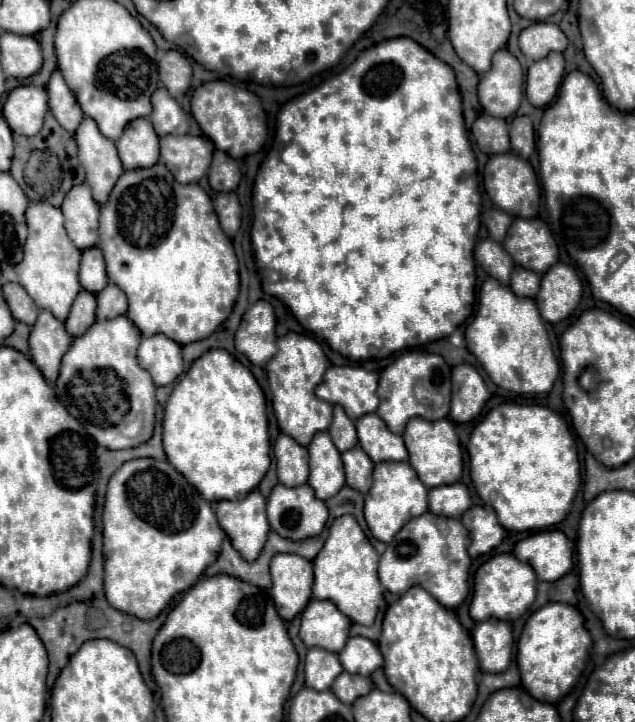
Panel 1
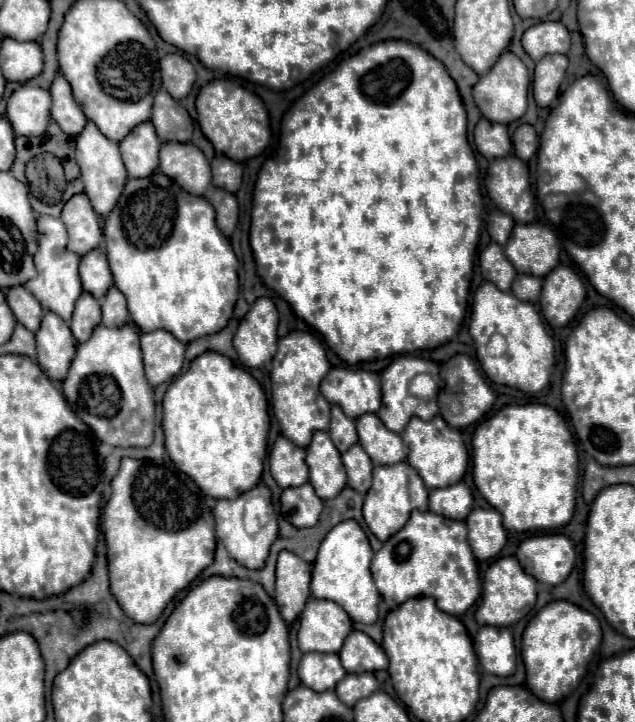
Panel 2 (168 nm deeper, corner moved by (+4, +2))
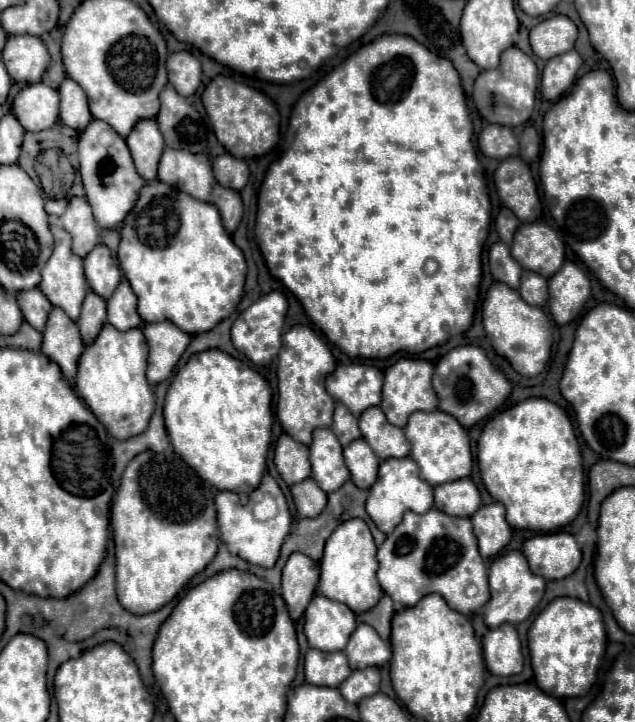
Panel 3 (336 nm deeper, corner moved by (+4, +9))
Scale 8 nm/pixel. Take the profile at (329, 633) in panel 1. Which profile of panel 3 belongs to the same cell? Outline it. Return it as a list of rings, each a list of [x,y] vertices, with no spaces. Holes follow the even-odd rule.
[[[315,595],[305,611],[305,635],[309,647],[321,651],[345,649],[355,627],[355,613],[345,603],[329,601],[325,595]]]

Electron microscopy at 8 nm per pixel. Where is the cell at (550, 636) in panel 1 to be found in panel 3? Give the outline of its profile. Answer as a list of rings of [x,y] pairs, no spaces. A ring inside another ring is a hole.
[[[573,597],[553,599],[533,621],[527,641],[535,681],[545,693],[557,699],[587,695],[597,681],[599,663],[605,657],[607,645],[603,615],[597,607]]]

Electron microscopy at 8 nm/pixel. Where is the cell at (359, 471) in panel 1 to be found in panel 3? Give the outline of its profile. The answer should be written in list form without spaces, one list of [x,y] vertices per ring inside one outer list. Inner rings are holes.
[[[357,439],[343,449],[343,457],[345,465],[351,471],[351,481],[359,489],[369,489],[377,479],[377,467],[379,467],[379,459],[369,449],[369,445],[363,439]]]

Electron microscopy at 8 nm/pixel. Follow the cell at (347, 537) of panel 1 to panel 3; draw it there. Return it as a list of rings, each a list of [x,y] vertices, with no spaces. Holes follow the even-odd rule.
[[[349,519],[341,523],[325,543],[325,555],[321,559],[321,579],[317,591],[333,601],[341,601],[353,609],[353,613],[365,613],[377,605],[383,591],[375,577],[377,559],[375,559],[375,541],[363,519]]]

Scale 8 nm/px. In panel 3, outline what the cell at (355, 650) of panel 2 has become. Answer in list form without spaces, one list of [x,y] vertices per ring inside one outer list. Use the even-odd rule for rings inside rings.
[[[361,623],[351,635],[345,653],[349,657],[351,669],[381,667],[391,659],[391,645],[389,641],[383,641],[371,625]]]

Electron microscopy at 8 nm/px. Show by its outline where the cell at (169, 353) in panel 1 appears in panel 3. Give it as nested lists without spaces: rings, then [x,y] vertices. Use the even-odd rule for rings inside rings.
[[[171,321],[147,323],[143,327],[143,333],[149,345],[147,379],[151,385],[157,385],[171,375],[173,367],[177,365],[183,351],[187,349],[191,335],[181,331]]]

